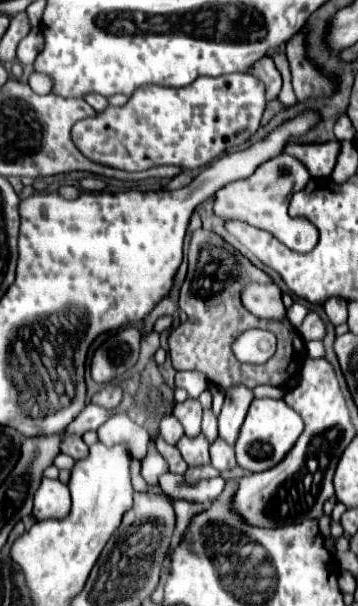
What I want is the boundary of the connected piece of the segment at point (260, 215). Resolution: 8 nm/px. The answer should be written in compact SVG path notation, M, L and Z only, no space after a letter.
M280 154L256 168L256 172L244 180L236 180L232 184L226 184L218 190L218 198L214 200L214 214L222 220L240 220L246 224L252 224L260 230L268 230L272 236L276 236L282 244L286 244L290 250L296 252L310 252L316 246L318 232L312 222L298 220L288 216L288 202L290 196L296 190L302 190L310 180L308 168L304 164L290 156Z

